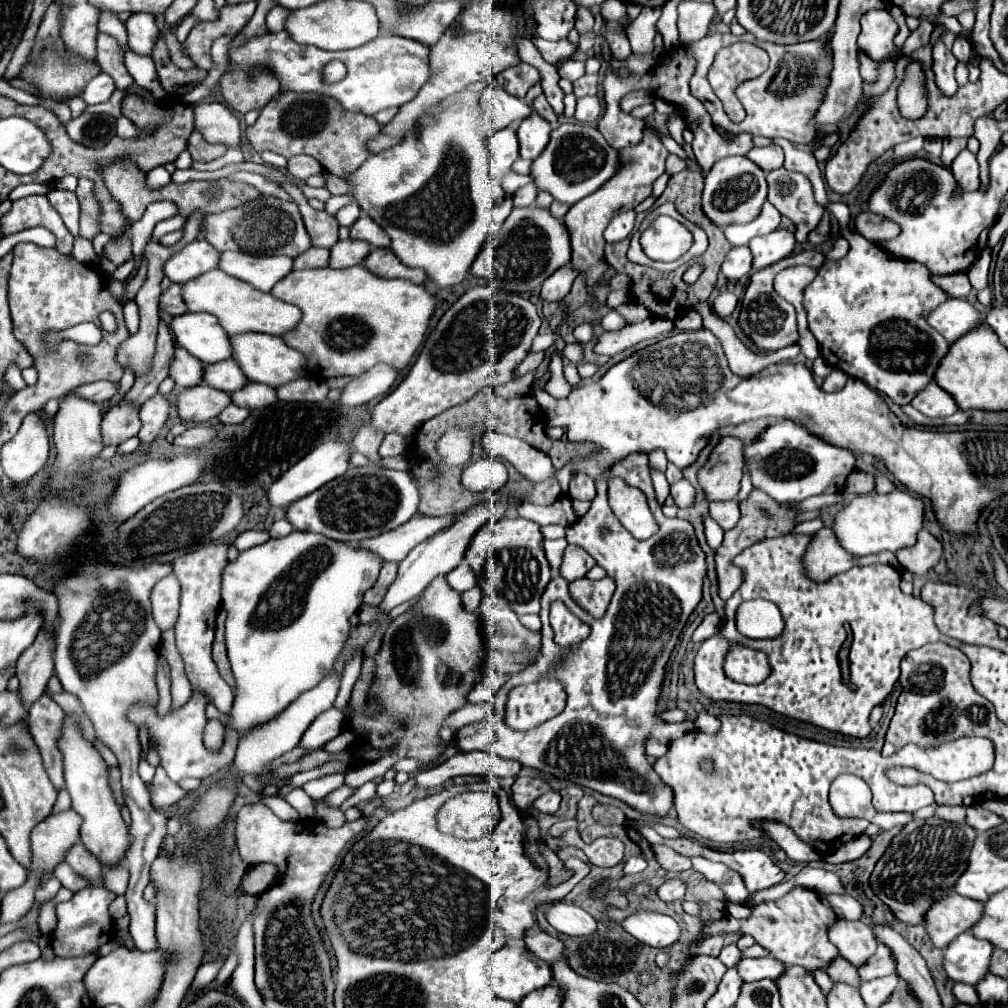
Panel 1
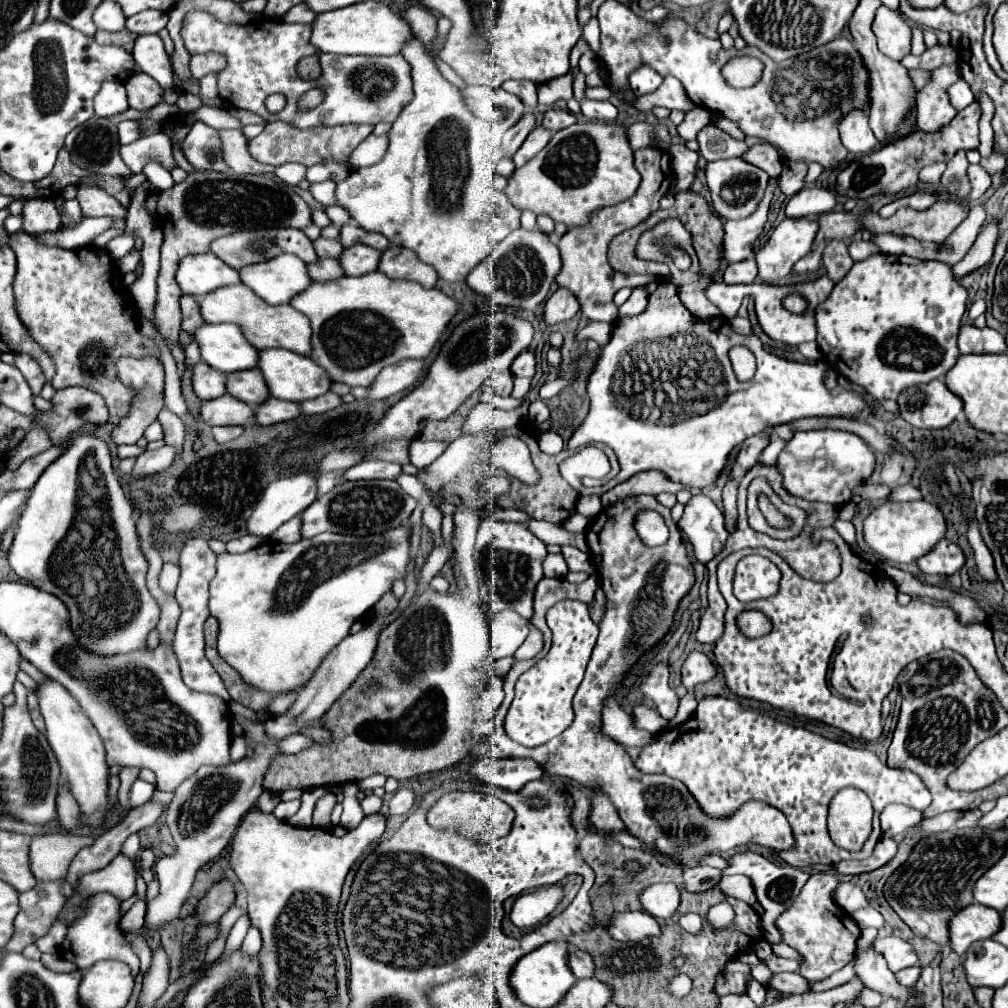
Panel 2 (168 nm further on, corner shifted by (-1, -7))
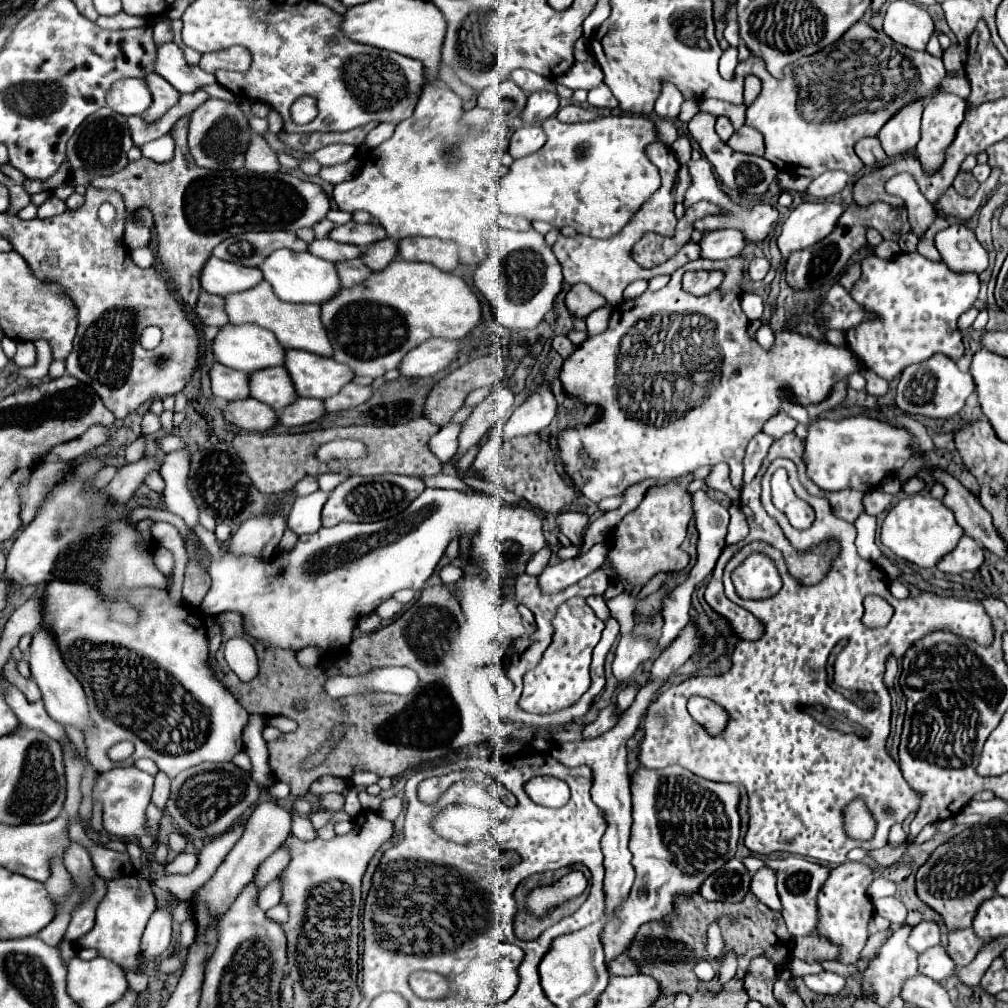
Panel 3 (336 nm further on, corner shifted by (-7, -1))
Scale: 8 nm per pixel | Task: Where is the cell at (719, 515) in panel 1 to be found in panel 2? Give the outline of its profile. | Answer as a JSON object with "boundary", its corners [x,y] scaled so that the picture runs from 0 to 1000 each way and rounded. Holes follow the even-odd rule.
{"boundary":[[[724,475],[718,483],[718,489],[716,489],[716,495],[718,495],[718,513],[720,513],[720,525],[726,529],[728,523],[730,523],[730,515],[732,515],[732,509],[730,509],[730,493],[732,493],[732,477],[730,475]]]}

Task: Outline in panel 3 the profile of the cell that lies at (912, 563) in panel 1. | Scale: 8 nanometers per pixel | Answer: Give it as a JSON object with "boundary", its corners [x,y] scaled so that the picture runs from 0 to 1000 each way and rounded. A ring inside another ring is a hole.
{"boundary":[[[956,531],[952,539],[946,543],[946,547],[937,551],[937,555],[933,555],[929,563],[935,568],[954,568],[954,566],[968,566],[974,561],[974,557],[976,557],[976,549],[972,539]]]}

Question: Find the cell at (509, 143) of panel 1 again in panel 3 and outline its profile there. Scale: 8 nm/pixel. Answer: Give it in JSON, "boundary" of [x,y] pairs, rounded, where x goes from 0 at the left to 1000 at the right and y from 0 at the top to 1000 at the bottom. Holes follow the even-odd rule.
{"boundary":[[[534,90],[524,96],[524,102],[518,110],[520,122],[532,122],[548,116],[554,110],[554,94],[550,90]]]}

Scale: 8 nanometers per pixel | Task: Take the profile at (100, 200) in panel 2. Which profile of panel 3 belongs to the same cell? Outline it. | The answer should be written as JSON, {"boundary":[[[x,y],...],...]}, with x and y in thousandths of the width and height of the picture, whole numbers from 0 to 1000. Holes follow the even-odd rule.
{"boundary":[[[179,118],[171,126],[171,136],[175,140],[175,154],[171,160],[153,162],[149,158],[137,158],[113,174],[93,176],[91,184],[95,188],[117,189],[127,209],[147,205],[153,211],[153,223],[157,229],[157,255],[161,265],[169,273],[173,287],[185,305],[192,307],[198,291],[198,269],[216,241],[220,241],[224,235],[252,227],[294,229],[300,225],[312,225],[323,215],[327,201],[317,184],[296,178],[294,174],[282,170],[258,174],[242,168],[232,172],[196,166],[187,152],[185,130],[187,118]],[[202,188],[206,189],[206,217],[202,217]],[[254,211],[258,211],[258,215],[254,215]]]}

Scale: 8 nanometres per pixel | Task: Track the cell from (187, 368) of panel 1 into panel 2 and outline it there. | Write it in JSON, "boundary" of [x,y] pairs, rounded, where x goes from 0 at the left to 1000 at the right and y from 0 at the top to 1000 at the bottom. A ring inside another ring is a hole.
{"boundary":[[[198,358],[192,362],[190,382],[192,382],[192,390],[200,398],[214,396],[214,394],[220,394],[224,390],[224,372],[220,368],[210,366],[202,358]]]}

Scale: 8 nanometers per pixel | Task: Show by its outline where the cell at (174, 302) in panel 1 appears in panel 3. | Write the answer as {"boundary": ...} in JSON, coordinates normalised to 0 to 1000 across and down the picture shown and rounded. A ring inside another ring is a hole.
{"boundary":[[[200,289],[196,295],[196,303],[194,303],[194,313],[198,316],[198,320],[204,322],[212,322],[218,324],[222,320],[226,320],[226,313],[222,311],[222,295],[210,293]]]}

